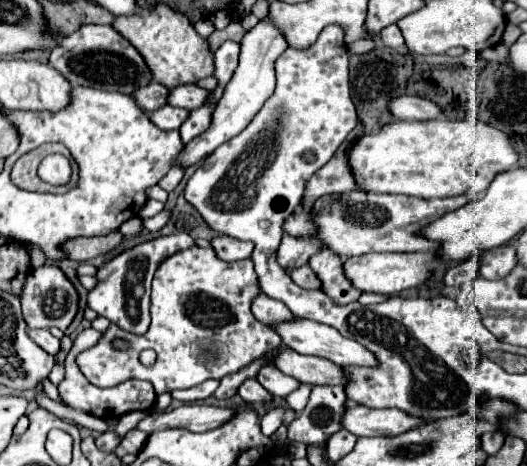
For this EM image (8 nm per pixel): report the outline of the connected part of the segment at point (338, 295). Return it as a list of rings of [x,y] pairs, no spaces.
[[[323,250],[323,254],[315,254],[315,258],[309,260],[309,266],[321,280],[321,290],[337,306],[345,306],[347,302],[355,302],[359,298],[359,290],[349,286],[349,282],[343,278],[341,256],[331,254],[331,250]]]

